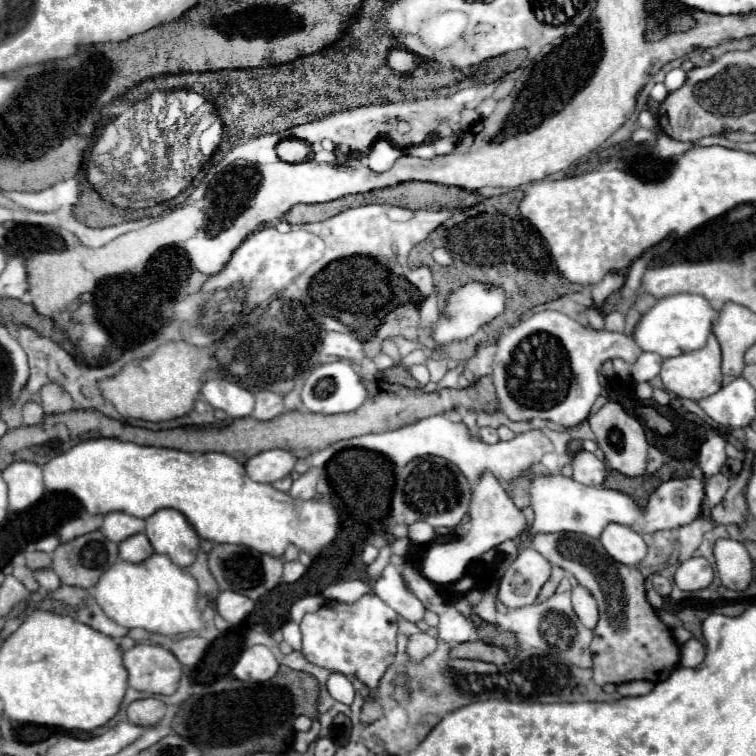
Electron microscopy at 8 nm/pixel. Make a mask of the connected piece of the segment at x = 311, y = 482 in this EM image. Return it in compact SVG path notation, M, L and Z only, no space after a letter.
M309 468L305 474L301 474L301 476L293 482L293 486L291 486L289 494L291 494L293 498L309 500L309 498L313 498L313 496L315 496L317 480L319 480L319 472L317 472L317 468Z

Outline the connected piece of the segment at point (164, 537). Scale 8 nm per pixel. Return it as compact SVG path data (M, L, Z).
M163 508L149 516L145 522L147 522L145 536L149 538L155 552L171 556L171 560L179 564L179 568L187 568L195 562L199 550L197 544L199 536L195 534L195 530L189 526L181 512Z

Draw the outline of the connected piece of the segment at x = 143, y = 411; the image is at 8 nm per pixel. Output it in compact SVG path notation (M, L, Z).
M167 342L163 346L159 346L155 350L155 354L147 360L135 360L129 362L121 368L119 374L115 374L113 378L105 378L99 382L101 392L105 396L105 400L109 400L115 410L123 416L123 418L137 418L137 420L149 420L149 422L165 422L165 420L173 420L179 416L185 416L193 410L195 400L199 398L199 388L203 386L203 372L215 372L217 368L207 366L207 348L197 348L193 344L187 342Z

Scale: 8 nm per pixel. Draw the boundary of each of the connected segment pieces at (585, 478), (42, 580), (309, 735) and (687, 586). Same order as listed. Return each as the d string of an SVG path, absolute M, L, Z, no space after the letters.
M577 452L573 456L573 478L585 486L601 486L607 476L603 460L591 452Z
M51 568L37 570L37 572L35 572L35 580L39 582L39 586L41 586L45 592L55 592L55 590L61 586L61 580L55 576L55 572L53 572Z
M313 722L313 728L311 728L309 732L297 732L293 750L295 750L295 752L305 752L307 746L309 746L313 740L317 740L317 734L319 734L319 724L317 724L317 722Z
M689 558L679 564L675 572L675 584L681 590L703 590L713 582L713 568L705 558Z

